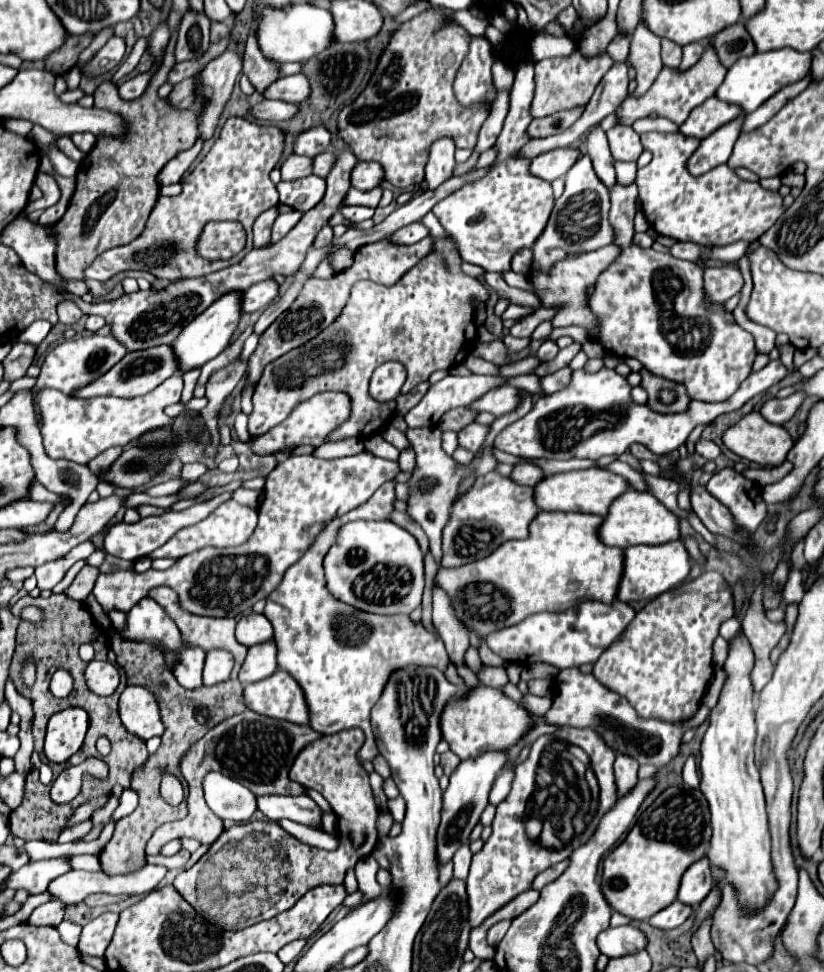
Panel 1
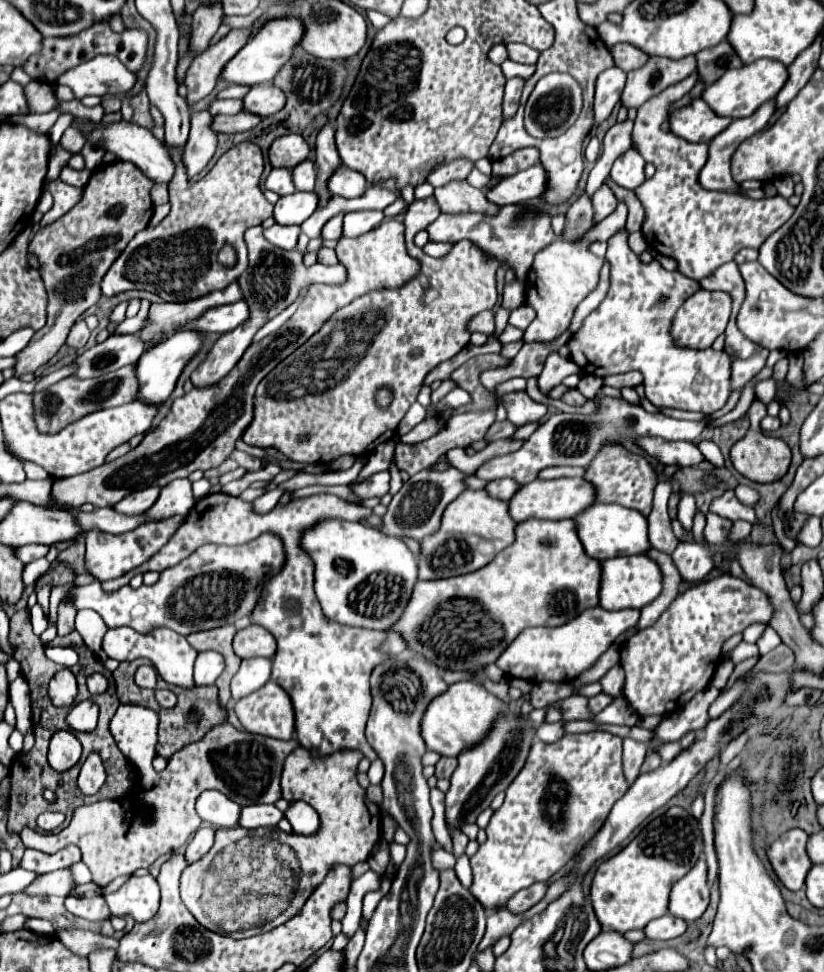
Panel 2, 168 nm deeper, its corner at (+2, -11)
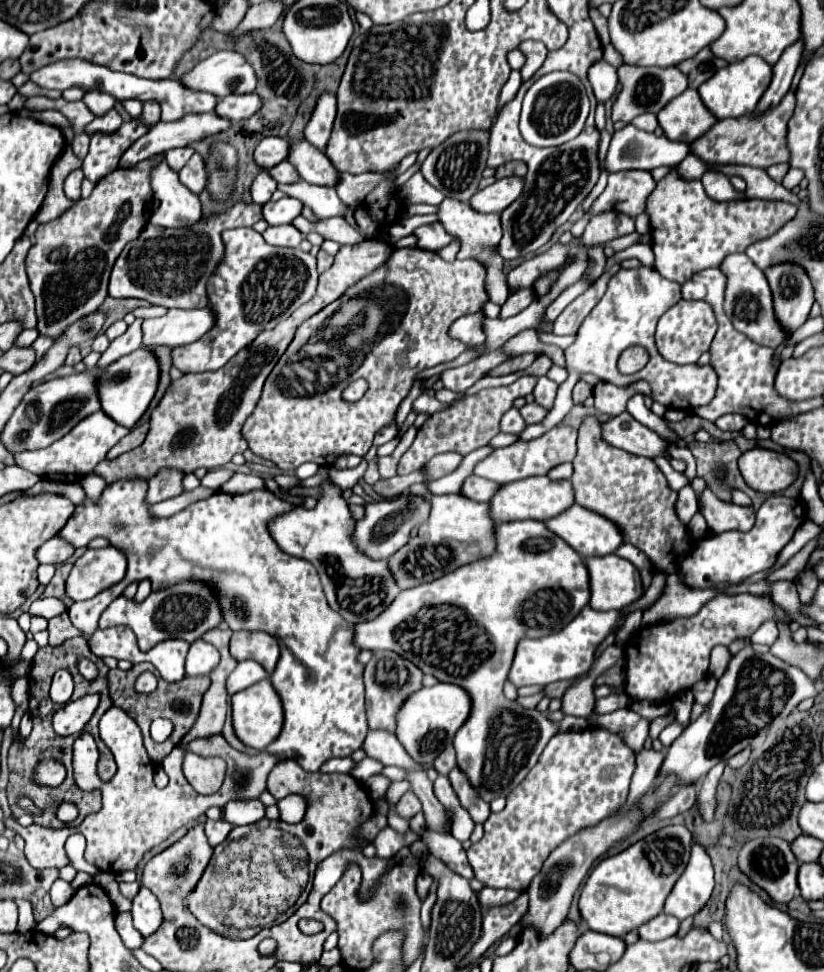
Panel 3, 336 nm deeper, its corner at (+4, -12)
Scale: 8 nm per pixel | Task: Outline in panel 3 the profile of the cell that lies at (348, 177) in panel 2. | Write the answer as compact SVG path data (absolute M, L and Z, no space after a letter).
M307 140L291 144L291 154L287 156L287 160L297 168L301 178L307 180L309 184L337 188L339 184L337 168L331 164L325 152L317 150Z

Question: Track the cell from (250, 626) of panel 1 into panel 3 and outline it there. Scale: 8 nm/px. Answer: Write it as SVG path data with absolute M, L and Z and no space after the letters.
M233 632L231 636L231 656L241 660L259 662L269 674L277 664L277 640L267 632Z

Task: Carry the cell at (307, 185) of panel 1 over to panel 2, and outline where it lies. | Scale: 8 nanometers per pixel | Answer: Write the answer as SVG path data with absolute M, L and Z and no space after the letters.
M293 193L285 195L275 203L273 219L279 225L301 225L317 209L315 193Z

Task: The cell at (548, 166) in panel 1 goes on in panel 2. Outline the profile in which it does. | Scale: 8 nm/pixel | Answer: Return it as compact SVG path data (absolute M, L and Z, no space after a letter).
M533 165L521 173L501 179L487 191L487 201L493 205L519 205L529 199L541 197L545 191L545 171L541 165Z

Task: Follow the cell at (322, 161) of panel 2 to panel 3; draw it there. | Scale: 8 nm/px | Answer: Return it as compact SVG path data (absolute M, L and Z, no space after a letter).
M325 92L317 106L315 106L315 112L305 128L305 138L309 144L317 146L319 150L325 150L327 142L329 142L329 136L331 136L331 130L333 130L333 122L335 122L335 114L337 114L337 100L335 100L335 94L329 94Z

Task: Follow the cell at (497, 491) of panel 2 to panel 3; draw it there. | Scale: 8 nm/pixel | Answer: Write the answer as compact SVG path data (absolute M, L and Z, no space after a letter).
M469 476L463 482L461 494L475 500L475 502L491 502L491 498L495 496L495 492L501 488L501 484L493 482L493 480L483 480L479 476Z

